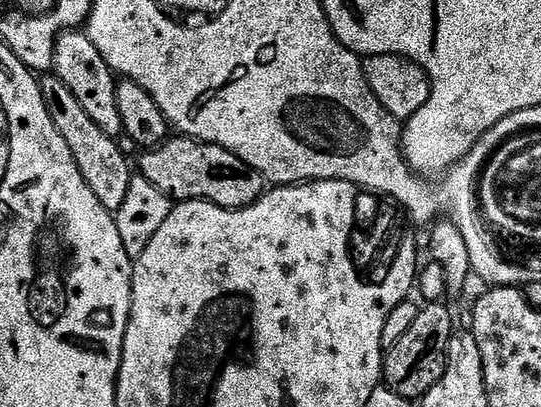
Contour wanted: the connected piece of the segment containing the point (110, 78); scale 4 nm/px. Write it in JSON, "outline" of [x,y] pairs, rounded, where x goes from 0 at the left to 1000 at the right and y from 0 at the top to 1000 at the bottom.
{"outline":[[[126,71],[107,91],[102,111],[98,182],[113,199],[120,199],[128,229],[142,238],[150,268],[165,278],[172,307],[179,307],[187,327],[201,337],[227,332],[224,268],[216,268],[216,219],[213,216],[216,187],[194,150],[194,140],[179,130],[179,111],[172,111],[172,101],[152,74]]]}

